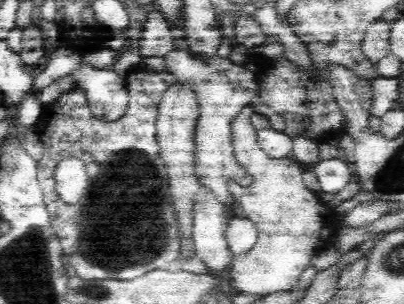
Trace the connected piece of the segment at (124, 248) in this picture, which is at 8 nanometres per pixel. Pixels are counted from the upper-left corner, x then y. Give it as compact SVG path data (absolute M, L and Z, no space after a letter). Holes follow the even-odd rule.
M133 70L127 78L129 88L129 108L127 114L117 122L103 122L93 116L89 100L83 88L71 88L51 104L43 104L43 114L37 122L37 134L45 146L43 158L37 166L39 186L43 190L43 200L53 222L53 232L61 242L63 254L69 258L71 268L77 278L83 280L135 280L153 270L167 270L169 264L181 258L181 234L177 224L177 214L173 210L173 196L167 178L167 166L161 156L157 142L157 112L161 106L161 96L173 84L171 72L145 72ZM81 160L89 176L89 194L79 202L79 210L65 206L57 194L57 170L61 162Z

